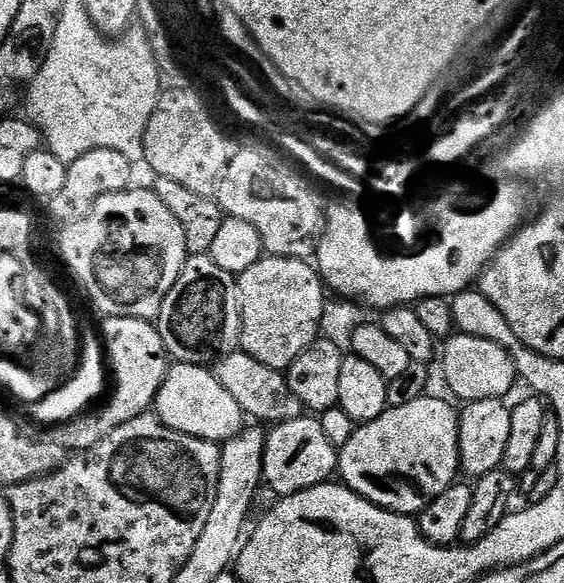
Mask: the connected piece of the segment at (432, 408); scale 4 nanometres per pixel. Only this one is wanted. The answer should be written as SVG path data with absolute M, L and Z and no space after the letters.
M422 395L409 405L388 407L381 417L358 424L339 451L337 471L343 474L342 482L386 511L412 517L449 489L461 471L459 411L433 395Z

